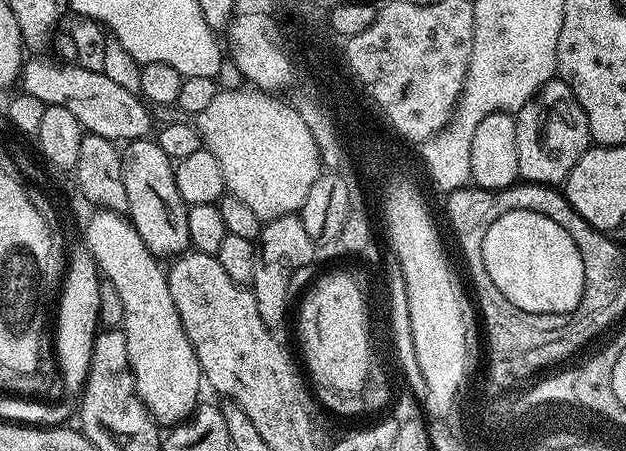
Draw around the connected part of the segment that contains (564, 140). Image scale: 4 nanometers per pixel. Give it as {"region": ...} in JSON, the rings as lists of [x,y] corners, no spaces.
{"region":[[[560,79],[544,83],[533,99],[518,110],[514,122],[518,175],[531,185],[561,186],[572,167],[576,167],[580,155],[584,155],[592,145],[588,115],[584,115],[568,83]]]}

